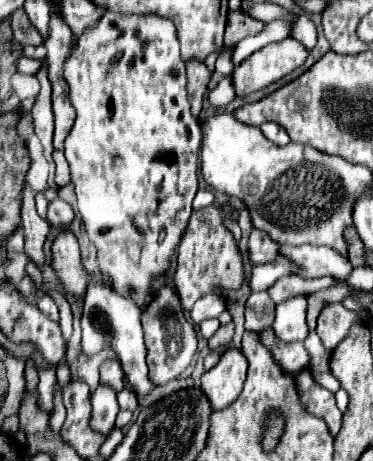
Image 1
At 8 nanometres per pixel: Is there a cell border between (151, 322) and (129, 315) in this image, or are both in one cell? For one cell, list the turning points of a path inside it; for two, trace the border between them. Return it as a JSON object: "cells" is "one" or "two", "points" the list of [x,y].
{"cells":"two","points":[[142,310],[141,324],[143,329],[144,343],[146,344],[146,363],[148,366],[148,379],[155,386]]}

